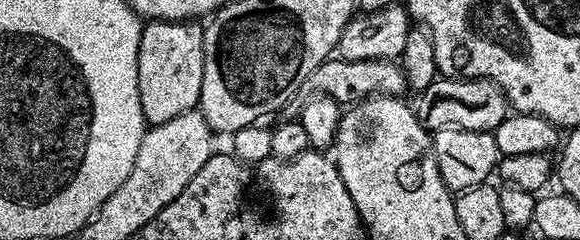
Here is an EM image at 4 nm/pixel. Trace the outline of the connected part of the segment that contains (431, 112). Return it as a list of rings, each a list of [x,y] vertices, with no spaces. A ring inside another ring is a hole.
[[[437,77],[424,91],[419,92],[420,122],[435,133],[442,129],[470,129],[471,131],[495,132],[498,125],[510,114],[504,90],[490,79],[462,79]]]

